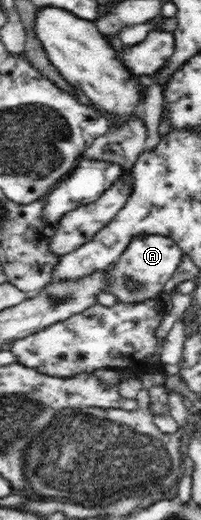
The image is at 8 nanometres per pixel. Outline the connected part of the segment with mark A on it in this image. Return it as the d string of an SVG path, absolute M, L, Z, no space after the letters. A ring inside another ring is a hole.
M141 233L135 235L114 267L105 275L106 292L116 296L124 303L139 303L145 300L155 299L163 291L165 282L173 276L182 262L184 252L179 248L172 238L159 234ZM125 278L141 282L141 290L131 292L125 288Z

